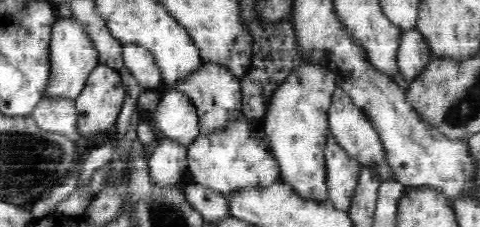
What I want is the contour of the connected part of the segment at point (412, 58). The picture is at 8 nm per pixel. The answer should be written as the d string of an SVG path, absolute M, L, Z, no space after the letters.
M417 28L402 32L397 53L398 74L401 74L408 84L415 81L432 60L431 48L425 42L423 34Z

